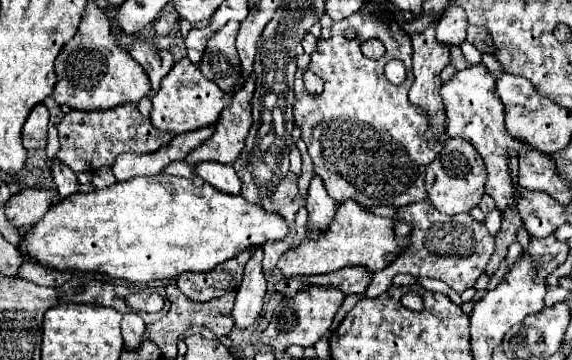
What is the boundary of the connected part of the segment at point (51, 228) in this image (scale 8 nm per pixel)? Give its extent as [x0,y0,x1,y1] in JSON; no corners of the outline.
[19,174,287,282]

